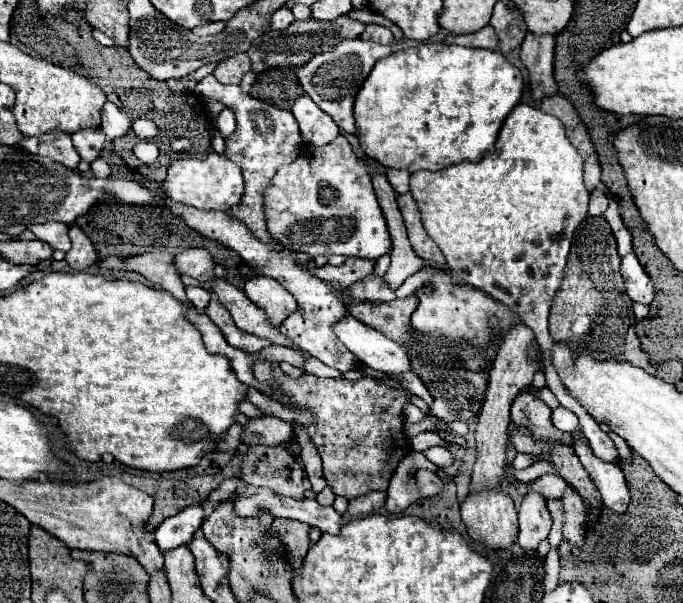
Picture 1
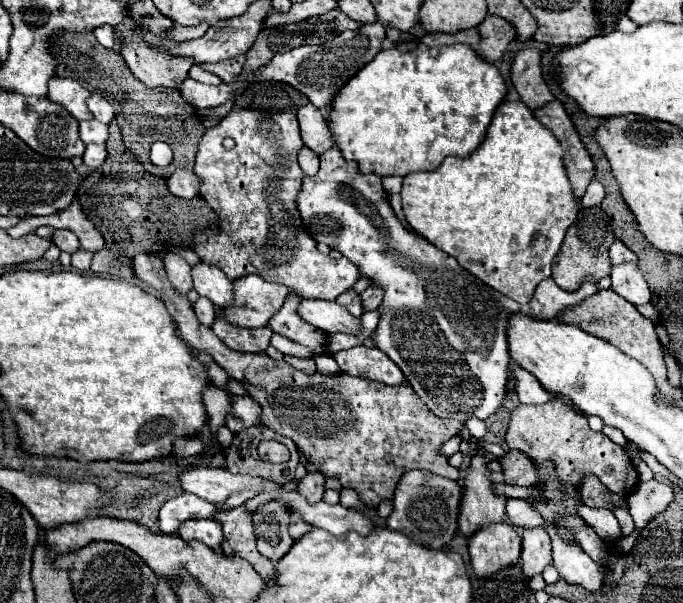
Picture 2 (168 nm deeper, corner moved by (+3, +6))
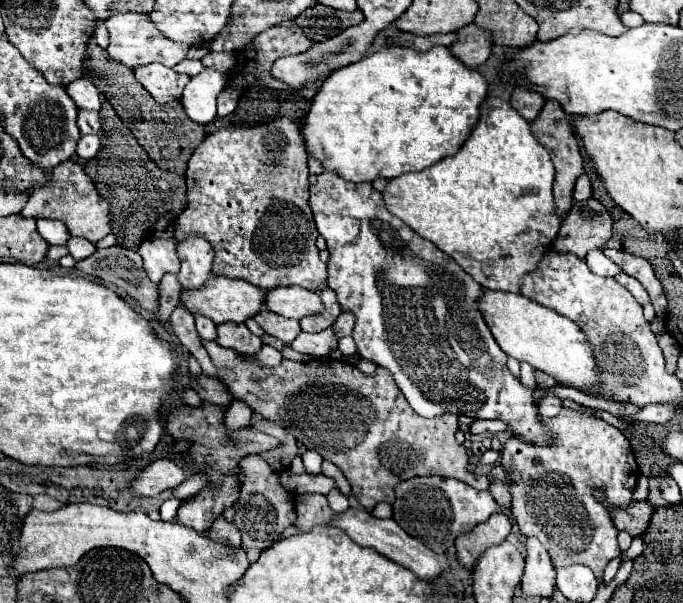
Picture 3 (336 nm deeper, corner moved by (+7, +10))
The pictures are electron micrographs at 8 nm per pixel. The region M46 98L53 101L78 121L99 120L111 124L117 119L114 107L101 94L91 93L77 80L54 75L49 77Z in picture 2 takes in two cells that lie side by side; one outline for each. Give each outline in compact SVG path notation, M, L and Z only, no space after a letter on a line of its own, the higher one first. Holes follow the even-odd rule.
M54 75L49 77L46 98L53 101L78 121L93 120L93 113L87 107L87 99L91 97L91 91L83 88L77 80Z
M91 93L91 97L87 99L87 107L93 113L94 119L103 124L111 124L114 119L117 119L113 105L101 94Z

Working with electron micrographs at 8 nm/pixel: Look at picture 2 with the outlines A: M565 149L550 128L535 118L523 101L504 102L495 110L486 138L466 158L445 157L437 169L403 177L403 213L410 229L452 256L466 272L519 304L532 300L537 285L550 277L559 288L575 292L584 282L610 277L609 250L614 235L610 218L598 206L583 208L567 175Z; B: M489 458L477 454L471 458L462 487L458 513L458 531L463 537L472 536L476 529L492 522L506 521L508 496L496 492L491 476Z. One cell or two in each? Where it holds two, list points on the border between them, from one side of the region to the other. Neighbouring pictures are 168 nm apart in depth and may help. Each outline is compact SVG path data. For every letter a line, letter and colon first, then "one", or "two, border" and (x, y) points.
A: two, border (580, 207), (576, 217), (566, 230), (562, 244), (551, 262), (552, 276)
B: one

